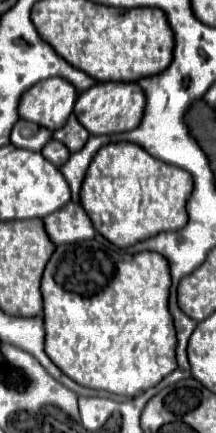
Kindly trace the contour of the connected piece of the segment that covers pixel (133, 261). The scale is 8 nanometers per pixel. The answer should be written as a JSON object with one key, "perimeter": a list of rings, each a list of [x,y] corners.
{"perimeter":[[[98,238],[92,240],[84,240],[84,242],[76,242],[76,244],[62,244],[54,250],[44,276],[42,276],[42,298],[44,298],[44,326],[46,326],[46,354],[50,356],[50,360],[66,374],[70,376],[74,382],[78,382],[80,386],[86,388],[94,388],[94,390],[106,390],[106,392],[114,392],[120,396],[140,396],[142,392],[146,392],[148,388],[156,386],[158,382],[162,382],[168,374],[172,374],[172,370],[176,370],[176,328],[174,328],[174,320],[172,314],[168,310],[168,298],[170,298],[170,286],[172,286],[172,276],[168,270],[168,260],[162,258],[162,254],[156,252],[138,252],[138,254],[128,254],[112,244],[106,244]]]}

